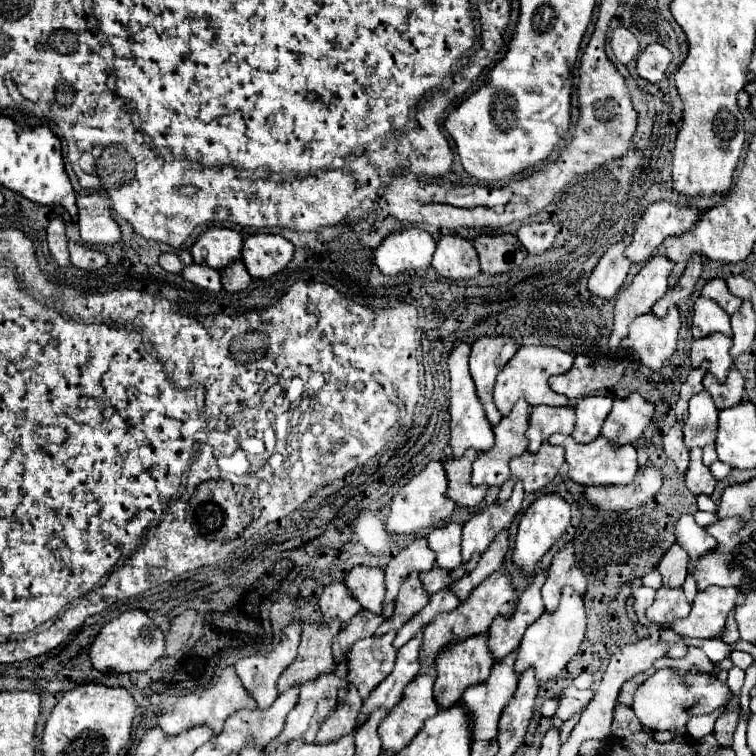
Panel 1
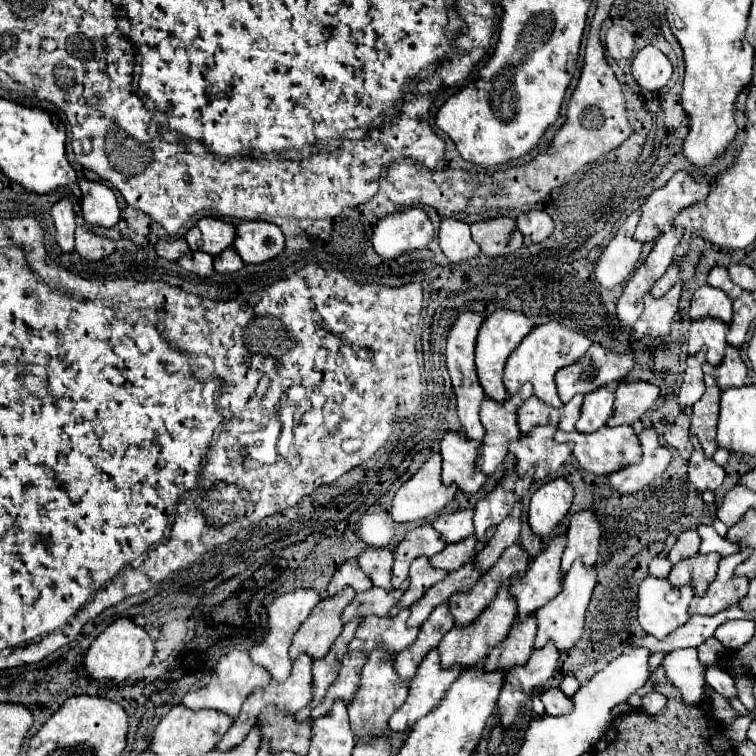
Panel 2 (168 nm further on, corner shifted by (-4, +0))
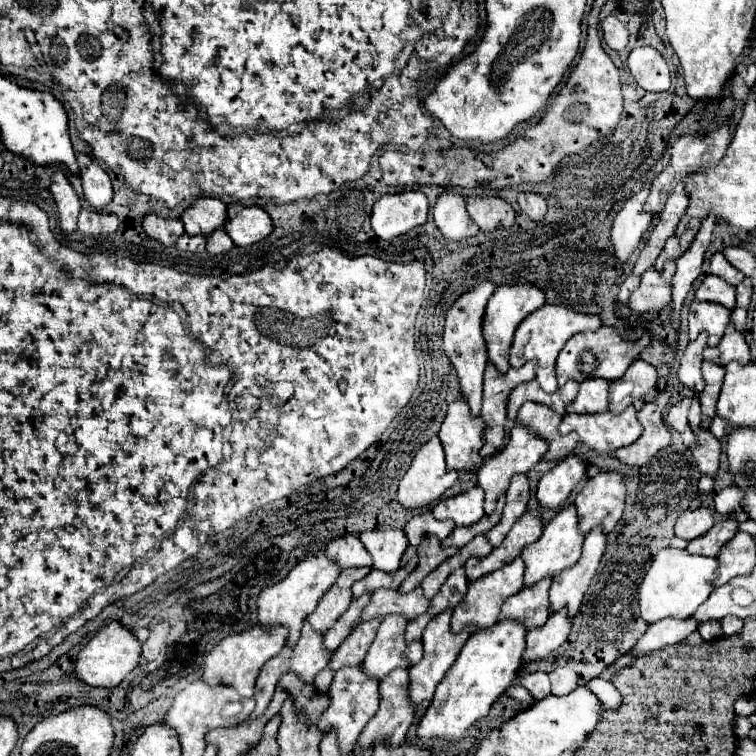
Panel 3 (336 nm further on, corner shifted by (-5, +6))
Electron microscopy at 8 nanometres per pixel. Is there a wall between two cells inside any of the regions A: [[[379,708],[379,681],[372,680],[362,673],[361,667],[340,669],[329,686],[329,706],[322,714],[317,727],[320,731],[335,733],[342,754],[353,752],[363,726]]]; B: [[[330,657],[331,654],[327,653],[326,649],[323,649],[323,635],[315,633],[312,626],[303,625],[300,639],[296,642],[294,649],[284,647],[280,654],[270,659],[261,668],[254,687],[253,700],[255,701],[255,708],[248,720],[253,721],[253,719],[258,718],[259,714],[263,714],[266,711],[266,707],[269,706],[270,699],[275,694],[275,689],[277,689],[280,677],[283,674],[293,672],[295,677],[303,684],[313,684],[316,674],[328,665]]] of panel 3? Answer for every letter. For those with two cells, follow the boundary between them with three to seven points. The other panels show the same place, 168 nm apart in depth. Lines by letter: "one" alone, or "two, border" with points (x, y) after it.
A: one
B: one

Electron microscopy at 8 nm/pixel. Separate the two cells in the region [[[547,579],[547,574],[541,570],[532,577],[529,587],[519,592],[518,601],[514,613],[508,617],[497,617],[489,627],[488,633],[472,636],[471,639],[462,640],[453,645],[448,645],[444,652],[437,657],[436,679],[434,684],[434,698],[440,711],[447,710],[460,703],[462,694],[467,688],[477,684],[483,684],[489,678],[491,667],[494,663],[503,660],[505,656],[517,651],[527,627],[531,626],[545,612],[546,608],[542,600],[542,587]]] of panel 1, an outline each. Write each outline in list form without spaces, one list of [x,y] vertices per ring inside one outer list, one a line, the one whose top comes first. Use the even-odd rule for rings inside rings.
[[[536,572],[531,577],[532,584],[519,592],[514,613],[508,618],[497,617],[493,620],[488,630],[486,648],[494,663],[517,651],[527,627],[546,612],[542,600],[542,587],[546,579],[545,572]]]
[[[483,633],[483,635],[472,636],[471,639],[448,645],[437,657],[434,698],[440,711],[456,706],[461,702],[460,698],[467,688],[483,684],[489,678],[494,660],[490,656],[489,649],[486,648],[487,636],[488,633]]]

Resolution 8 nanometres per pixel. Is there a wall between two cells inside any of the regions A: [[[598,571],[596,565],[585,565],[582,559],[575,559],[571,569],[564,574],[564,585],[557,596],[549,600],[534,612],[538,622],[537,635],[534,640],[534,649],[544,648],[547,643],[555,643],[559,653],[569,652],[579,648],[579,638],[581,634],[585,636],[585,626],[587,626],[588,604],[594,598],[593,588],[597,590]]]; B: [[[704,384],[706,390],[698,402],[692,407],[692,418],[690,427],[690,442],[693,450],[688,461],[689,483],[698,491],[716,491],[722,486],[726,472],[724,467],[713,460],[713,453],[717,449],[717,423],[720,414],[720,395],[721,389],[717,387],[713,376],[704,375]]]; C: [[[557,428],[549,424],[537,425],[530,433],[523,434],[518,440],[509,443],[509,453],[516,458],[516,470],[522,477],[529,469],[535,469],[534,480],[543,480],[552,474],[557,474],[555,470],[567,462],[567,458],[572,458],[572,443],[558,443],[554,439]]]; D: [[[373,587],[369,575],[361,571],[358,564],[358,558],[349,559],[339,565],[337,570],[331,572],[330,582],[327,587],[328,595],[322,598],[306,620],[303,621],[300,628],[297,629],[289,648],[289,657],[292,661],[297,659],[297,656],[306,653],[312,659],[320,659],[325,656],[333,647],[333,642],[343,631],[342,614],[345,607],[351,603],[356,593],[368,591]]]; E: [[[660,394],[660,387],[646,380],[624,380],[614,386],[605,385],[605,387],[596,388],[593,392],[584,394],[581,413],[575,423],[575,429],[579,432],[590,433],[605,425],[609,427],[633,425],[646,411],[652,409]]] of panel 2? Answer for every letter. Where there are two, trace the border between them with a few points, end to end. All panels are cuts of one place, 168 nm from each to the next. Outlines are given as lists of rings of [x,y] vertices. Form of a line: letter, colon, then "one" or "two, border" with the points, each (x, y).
A: one
B: two, border (691, 434), (696, 437), (702, 451), (711, 457)
C: one
D: two, border (356, 592), (348, 586), (340, 589), (333, 595), (328, 595)
E: two, border (614, 386), (611, 415), (606, 420), (606, 424)

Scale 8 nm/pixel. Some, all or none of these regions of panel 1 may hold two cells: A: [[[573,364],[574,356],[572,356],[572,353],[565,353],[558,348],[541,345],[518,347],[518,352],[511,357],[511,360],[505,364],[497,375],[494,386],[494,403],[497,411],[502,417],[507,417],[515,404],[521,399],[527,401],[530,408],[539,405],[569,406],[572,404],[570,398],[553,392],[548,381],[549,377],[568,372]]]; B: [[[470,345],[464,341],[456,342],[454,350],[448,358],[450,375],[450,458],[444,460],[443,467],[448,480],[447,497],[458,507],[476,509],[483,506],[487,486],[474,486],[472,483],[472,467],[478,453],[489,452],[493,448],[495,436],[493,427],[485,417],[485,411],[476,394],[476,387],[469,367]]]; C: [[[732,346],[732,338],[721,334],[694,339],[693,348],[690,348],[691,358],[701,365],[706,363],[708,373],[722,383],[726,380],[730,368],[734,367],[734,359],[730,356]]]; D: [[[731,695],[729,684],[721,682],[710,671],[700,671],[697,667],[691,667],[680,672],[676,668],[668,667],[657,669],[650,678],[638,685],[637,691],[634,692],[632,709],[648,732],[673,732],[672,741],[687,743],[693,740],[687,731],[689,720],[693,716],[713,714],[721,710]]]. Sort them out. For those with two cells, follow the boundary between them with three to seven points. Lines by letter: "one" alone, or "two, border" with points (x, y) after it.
A: one
B: two, border (477, 453), (473, 449), (468, 448), (457, 458), (450, 458)
C: one
D: one

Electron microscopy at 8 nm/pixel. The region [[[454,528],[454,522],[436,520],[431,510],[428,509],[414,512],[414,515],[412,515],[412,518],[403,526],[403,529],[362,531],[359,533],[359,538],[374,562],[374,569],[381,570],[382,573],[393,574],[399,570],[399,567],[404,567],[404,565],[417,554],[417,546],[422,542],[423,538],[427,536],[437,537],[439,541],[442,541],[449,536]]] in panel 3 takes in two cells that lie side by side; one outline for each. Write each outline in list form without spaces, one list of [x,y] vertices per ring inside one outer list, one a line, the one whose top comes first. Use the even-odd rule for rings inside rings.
[[[429,509],[414,512],[412,518],[403,526],[403,532],[409,544],[401,558],[400,567],[404,567],[417,554],[417,546],[423,538],[437,537],[439,541],[442,541],[449,536],[454,528],[454,522],[436,520]]]
[[[375,529],[359,533],[360,541],[374,562],[374,569],[393,574],[399,570],[408,546],[403,529]]]

